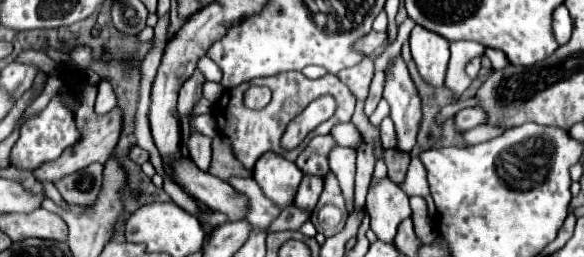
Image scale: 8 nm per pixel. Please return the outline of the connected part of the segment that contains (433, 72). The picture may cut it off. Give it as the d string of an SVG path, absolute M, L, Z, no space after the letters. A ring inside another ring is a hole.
M415 25L409 43L421 77L431 85L441 87L445 83L449 61L449 41L429 29L423 29L421 25Z

